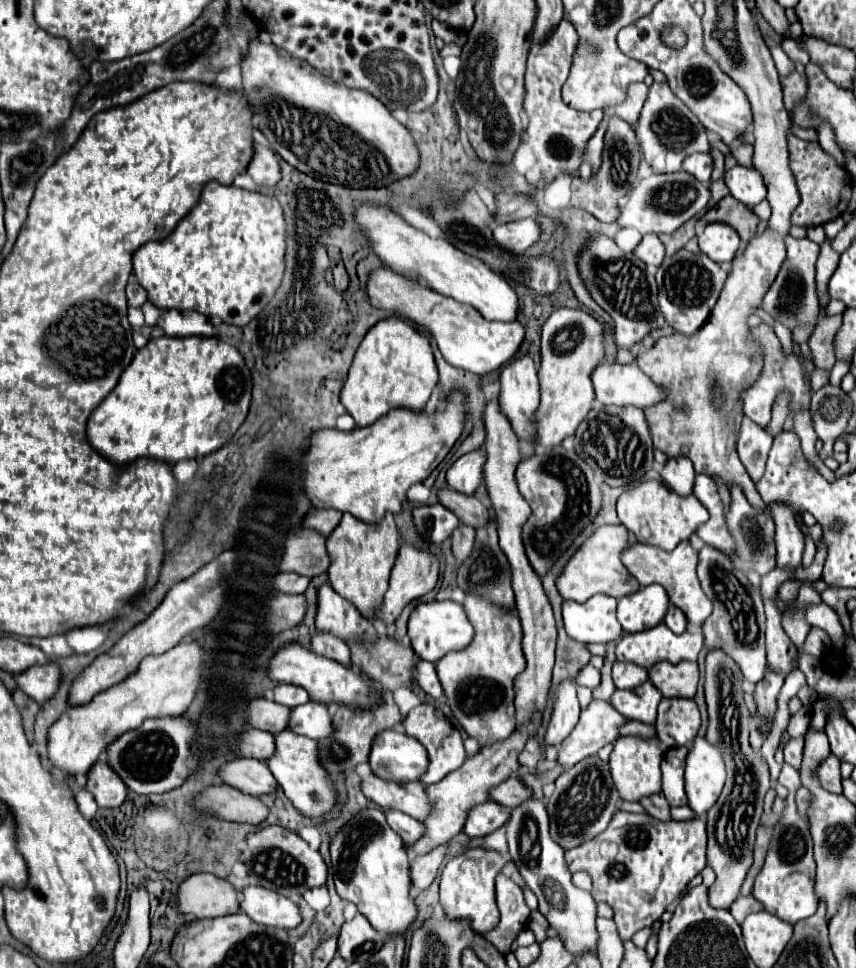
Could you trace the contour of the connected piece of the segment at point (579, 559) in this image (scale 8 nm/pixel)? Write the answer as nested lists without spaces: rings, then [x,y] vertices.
[[[603,525],[603,527],[595,529],[593,535],[573,553],[573,557],[567,561],[561,575],[557,577],[555,585],[557,585],[557,591],[561,593],[561,597],[581,603],[597,593],[621,599],[625,595],[639,591],[639,583],[631,577],[631,573],[623,567],[623,563],[619,559],[621,551],[633,539],[635,537],[629,535],[629,531],[623,525]]]

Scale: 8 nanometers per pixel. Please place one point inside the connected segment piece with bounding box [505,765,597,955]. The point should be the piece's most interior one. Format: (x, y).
(541, 862)

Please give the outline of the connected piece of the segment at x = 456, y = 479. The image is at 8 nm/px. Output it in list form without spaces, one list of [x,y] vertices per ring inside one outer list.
[[[479,449],[459,457],[447,471],[447,485],[459,493],[473,495],[481,485],[483,463],[485,463],[485,453]]]

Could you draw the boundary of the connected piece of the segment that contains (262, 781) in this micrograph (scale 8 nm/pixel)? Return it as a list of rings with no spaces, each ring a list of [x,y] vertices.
[[[233,759],[219,767],[217,775],[229,787],[235,787],[247,795],[263,795],[277,789],[277,781],[259,759]]]

